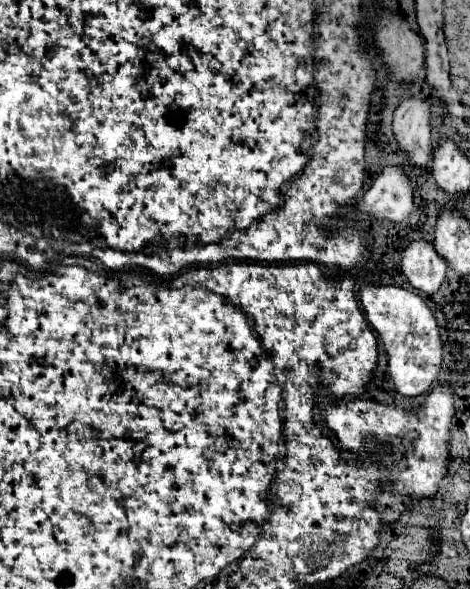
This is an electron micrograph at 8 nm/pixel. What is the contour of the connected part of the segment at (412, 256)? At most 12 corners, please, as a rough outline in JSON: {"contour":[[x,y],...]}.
{"contour":[[410,241],[402,273],[412,287],[436,293],[446,261],[428,241]]}

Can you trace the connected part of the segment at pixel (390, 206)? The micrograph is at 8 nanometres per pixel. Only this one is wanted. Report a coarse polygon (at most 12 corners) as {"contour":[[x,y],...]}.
{"contour":[[386,165],[358,203],[380,221],[412,211],[406,167]]}

